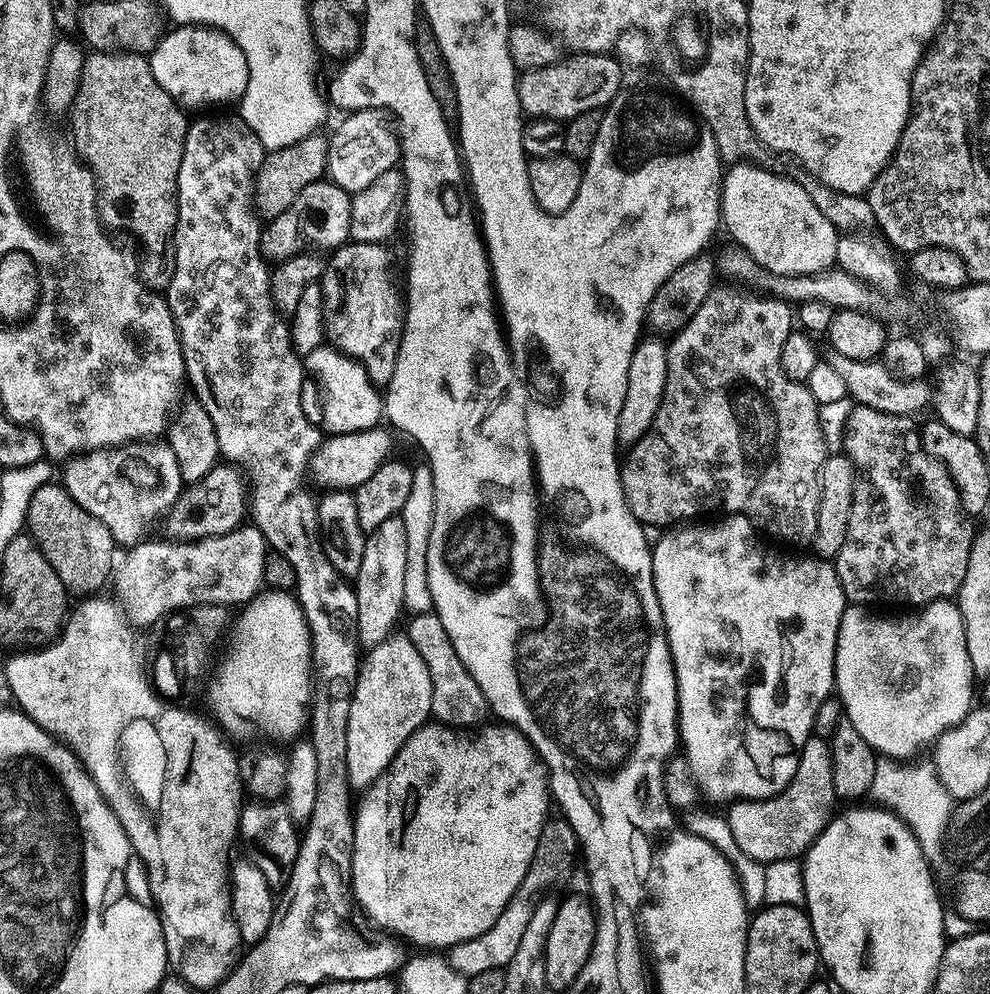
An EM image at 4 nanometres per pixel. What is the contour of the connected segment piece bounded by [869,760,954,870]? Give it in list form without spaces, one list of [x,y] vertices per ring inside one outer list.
[[[892,760],[879,761],[875,768],[874,782],[871,784],[869,795],[877,805],[893,811],[910,828],[922,846],[923,856],[926,857],[933,869],[940,870],[946,862],[944,840],[946,832],[951,827],[954,801],[952,796],[942,786],[936,776],[933,765],[912,766],[897,764]]]

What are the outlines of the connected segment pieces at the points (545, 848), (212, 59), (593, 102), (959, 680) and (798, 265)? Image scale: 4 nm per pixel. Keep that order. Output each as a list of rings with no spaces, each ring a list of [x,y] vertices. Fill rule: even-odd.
[[[549,818],[542,826],[542,834],[538,838],[538,850],[534,850],[534,858],[530,862],[530,870],[526,870],[526,878],[514,890],[514,898],[506,902],[506,910],[498,914],[498,922],[486,930],[486,934],[478,934],[478,938],[470,938],[466,942],[458,942],[453,948],[447,949],[446,959],[450,966],[464,977],[483,974],[486,970],[505,969],[518,950],[522,934],[526,934],[526,926],[534,915],[534,910],[541,900],[559,880],[564,880],[578,864],[578,845],[574,830],[563,818]]]
[[[180,26],[175,31],[169,40],[168,37],[161,39],[147,57],[158,86],[185,110],[239,102],[248,81],[246,56],[239,46],[223,32],[204,26]]]
[[[578,54],[574,60],[565,59],[546,66],[525,71],[519,77],[516,89],[520,110],[533,121],[552,120],[567,122],[583,112],[603,109],[620,93],[620,68],[622,64],[612,54]]]
[[[951,599],[936,600],[933,604],[923,605],[917,611],[920,613],[909,624],[904,620],[895,620],[892,616],[871,616],[870,613],[863,612],[862,609],[856,607],[860,606],[845,607],[844,616],[840,619],[840,629],[836,639],[836,682],[834,692],[837,697],[840,695],[840,700],[844,703],[843,715],[854,726],[854,730],[858,730],[858,734],[862,734],[862,738],[871,746],[872,751],[881,757],[895,758],[897,761],[904,762],[908,760],[906,759],[907,756],[922,751],[924,747],[927,749],[929,746],[935,745],[936,740],[944,732],[955,728],[957,724],[961,724],[974,707],[974,701],[972,701],[974,677],[970,666],[970,654],[966,654],[966,630],[962,622],[962,614]]]
[[[751,162],[733,163],[721,179],[721,221],[756,264],[780,277],[809,276],[835,265],[839,231],[792,179]]]

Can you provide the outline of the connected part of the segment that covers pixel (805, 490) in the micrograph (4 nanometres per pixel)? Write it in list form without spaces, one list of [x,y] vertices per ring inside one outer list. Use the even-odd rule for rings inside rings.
[[[716,286],[709,293],[706,302],[702,302],[702,306],[698,306],[698,314],[694,314],[694,318],[690,318],[690,322],[686,322],[686,326],[680,329],[667,341],[668,346],[668,369],[666,370],[666,390],[662,394],[662,402],[656,411],[656,417],[652,419],[652,427],[648,429],[647,433],[640,437],[631,445],[632,448],[628,452],[628,457],[623,457],[620,465],[620,481],[624,487],[624,497],[630,506],[630,510],[634,514],[634,518],[639,520],[645,526],[651,526],[663,529],[665,526],[676,526],[681,523],[685,518],[700,518],[703,512],[716,512],[715,514],[735,514],[744,516],[746,519],[752,521],[761,533],[767,534],[769,532],[772,536],[777,536],[780,540],[785,540],[788,544],[805,544],[807,545],[812,539],[816,537],[816,527],[818,526],[818,502],[820,501],[820,467],[822,462],[830,455],[828,448],[824,444],[822,436],[822,426],[818,422],[818,414],[820,413],[816,399],[810,394],[807,383],[791,380],[782,370],[782,345],[786,343],[786,338],[794,331],[794,308],[787,300],[779,300],[777,296],[765,294],[760,290],[752,290],[756,292],[747,292],[746,289],[740,288],[744,286],[732,286],[736,288],[721,288]]]

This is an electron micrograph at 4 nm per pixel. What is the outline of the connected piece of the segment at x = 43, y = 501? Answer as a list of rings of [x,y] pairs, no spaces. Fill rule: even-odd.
[[[59,483],[43,484],[34,491],[34,496],[30,498],[26,532],[36,541],[46,562],[50,562],[50,566],[54,566],[54,574],[58,574],[58,578],[62,578],[69,593],[94,594],[103,589],[100,587],[104,583],[105,585],[109,583],[112,574],[112,551],[118,545],[113,540],[107,526],[98,522],[98,518],[94,518],[94,514],[82,510],[82,506],[78,506],[78,502],[74,502],[72,495]]]

